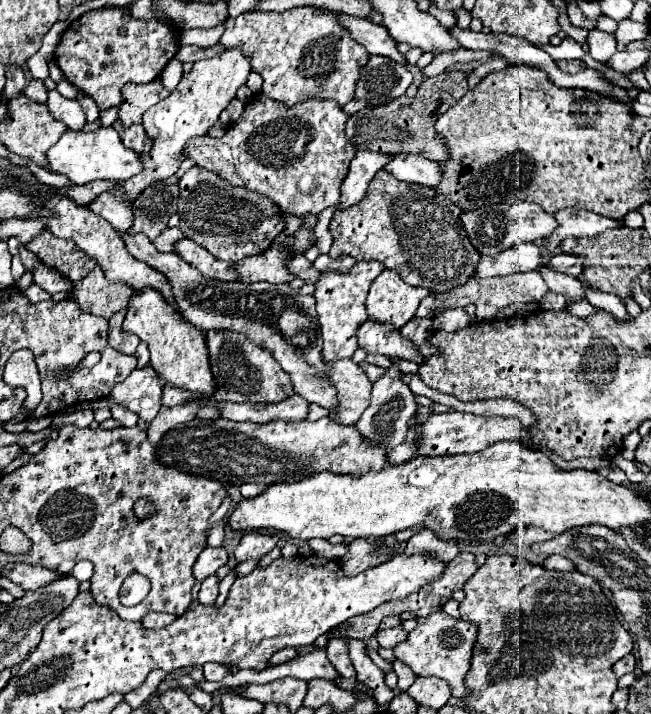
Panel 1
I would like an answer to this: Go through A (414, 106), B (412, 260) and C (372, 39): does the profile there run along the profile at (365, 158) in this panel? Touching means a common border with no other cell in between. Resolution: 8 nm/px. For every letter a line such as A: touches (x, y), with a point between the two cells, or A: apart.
A: touches (374, 151)
B: touches (364, 193)
C: apart

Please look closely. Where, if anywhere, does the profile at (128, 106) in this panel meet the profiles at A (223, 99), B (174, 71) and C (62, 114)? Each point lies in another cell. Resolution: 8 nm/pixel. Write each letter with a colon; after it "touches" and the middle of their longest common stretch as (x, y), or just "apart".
A: touches (153, 105)
B: touches (163, 85)
C: apart

